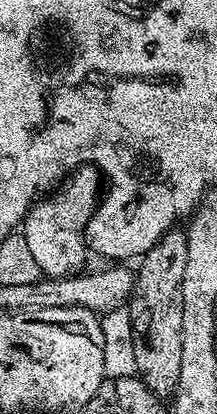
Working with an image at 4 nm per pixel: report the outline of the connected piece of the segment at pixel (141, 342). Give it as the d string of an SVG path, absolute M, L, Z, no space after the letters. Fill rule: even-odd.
M178 227L172 228L145 255L141 256L139 260L140 267L137 266L133 280L131 297L126 305L130 313L130 325L134 329L134 365L136 366L136 375L153 394L159 397L171 397L174 394L178 385L178 373L182 369L182 279L184 277L184 269L186 269L186 259L188 259L186 231Z

